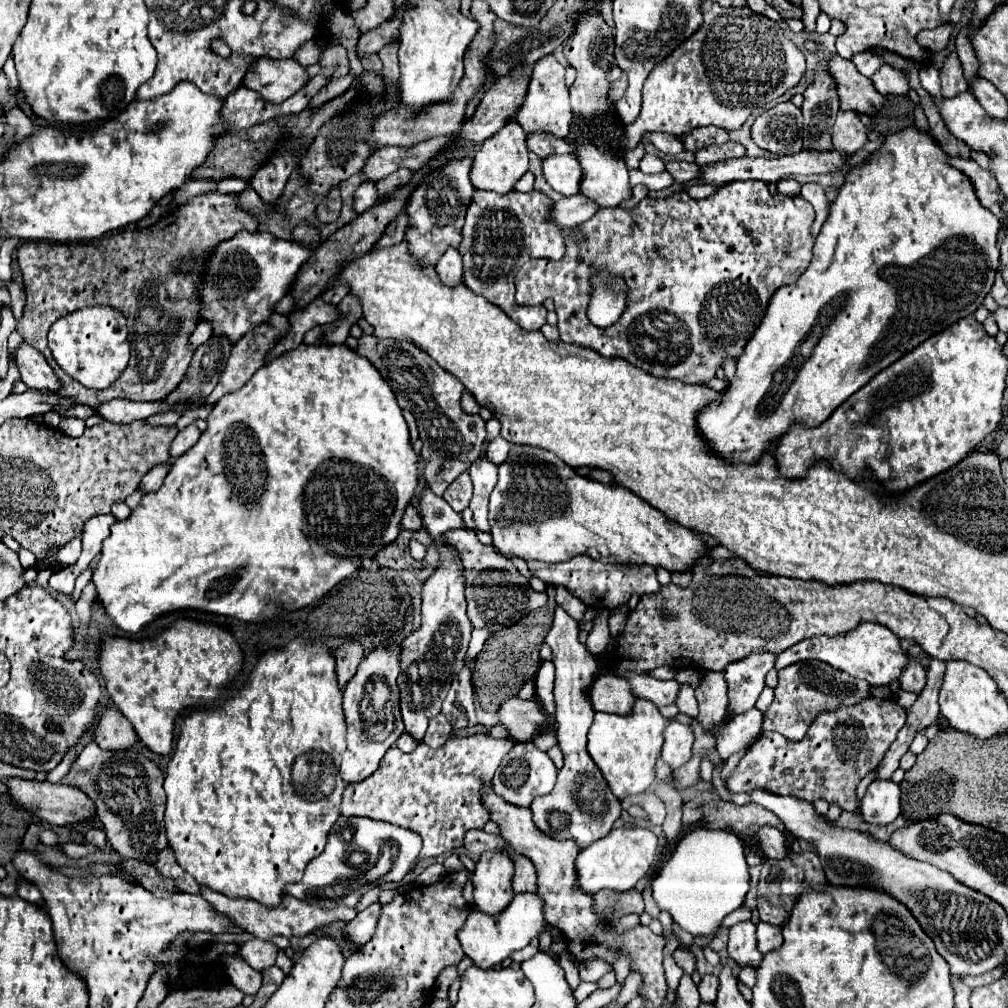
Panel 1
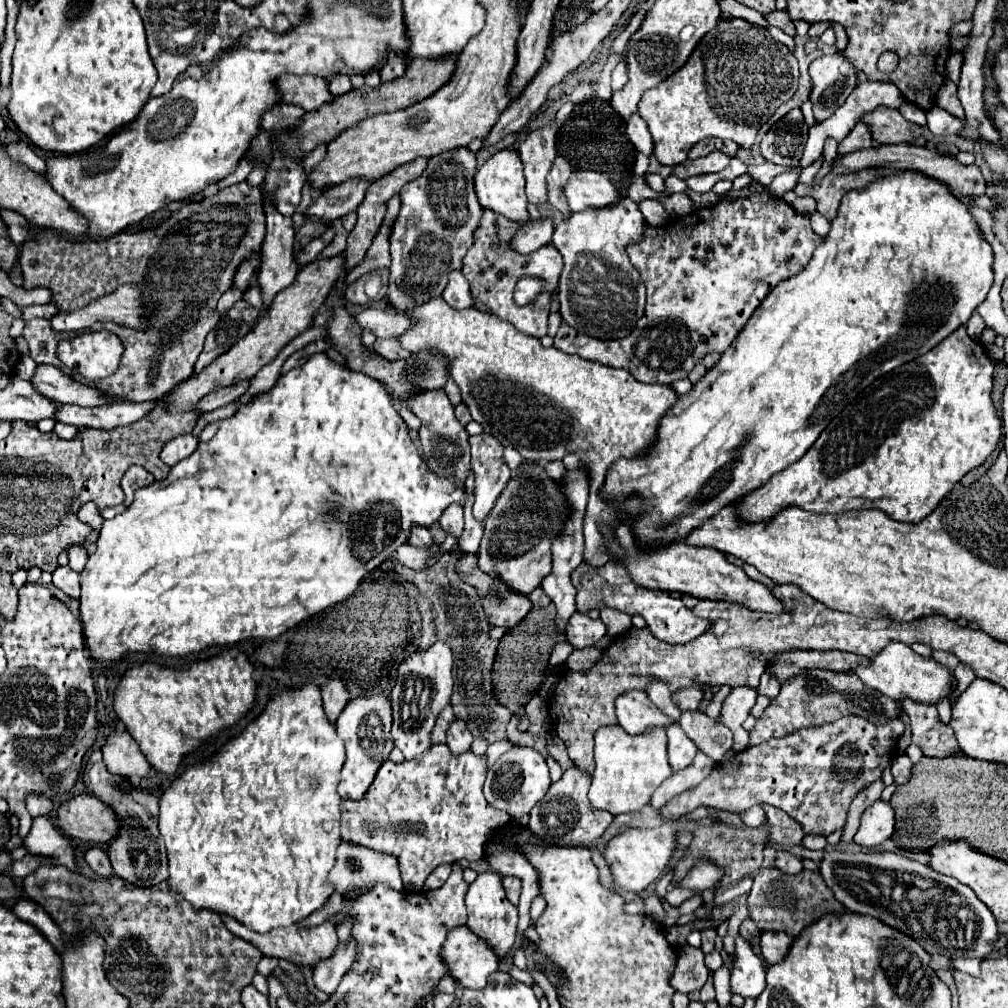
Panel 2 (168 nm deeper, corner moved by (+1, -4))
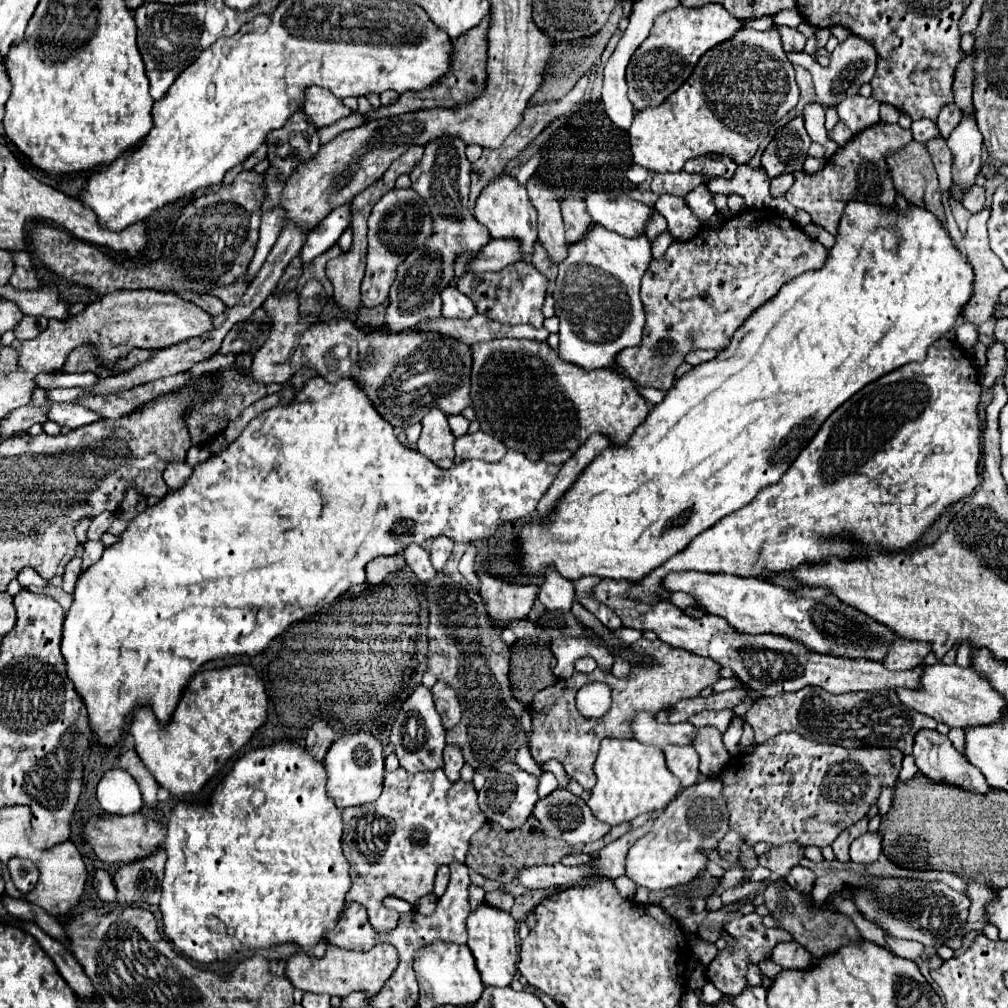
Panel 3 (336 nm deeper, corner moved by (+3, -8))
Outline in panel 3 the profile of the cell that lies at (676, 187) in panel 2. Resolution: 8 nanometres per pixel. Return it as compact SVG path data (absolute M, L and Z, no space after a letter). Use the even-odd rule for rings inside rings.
M705 184L697 186L693 192L689 192L685 196L689 208L697 214L697 218L703 222L707 218L711 218L715 214L715 202L713 202L713 194L705 188Z

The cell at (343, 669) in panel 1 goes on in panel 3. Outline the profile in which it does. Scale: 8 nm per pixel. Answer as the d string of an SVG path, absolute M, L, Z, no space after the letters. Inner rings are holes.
M317 720L305 738L305 748L315 756L315 760L321 762L325 758L329 746L333 744L333 740L335 740L335 734L333 734L331 726L325 720Z

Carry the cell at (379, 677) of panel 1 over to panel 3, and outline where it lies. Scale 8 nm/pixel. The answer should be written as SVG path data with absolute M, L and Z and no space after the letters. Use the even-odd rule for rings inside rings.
M371 732L345 734L329 748L325 756L327 770L327 792L339 810L349 806L359 806L377 800L383 788L383 746Z

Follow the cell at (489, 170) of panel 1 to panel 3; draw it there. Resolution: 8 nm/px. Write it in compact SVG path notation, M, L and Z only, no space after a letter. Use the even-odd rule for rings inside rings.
M497 176L485 192L477 198L475 218L483 224L491 238L513 238L521 244L523 254L533 254L537 242L537 210L529 202L525 186L521 186L513 176Z

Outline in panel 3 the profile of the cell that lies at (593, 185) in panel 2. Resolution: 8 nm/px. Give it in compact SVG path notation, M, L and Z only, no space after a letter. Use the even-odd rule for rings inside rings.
M589 192L585 204L597 224L625 238L647 234L647 222L653 216L653 208L647 204L631 200L629 196L609 198L607 192Z

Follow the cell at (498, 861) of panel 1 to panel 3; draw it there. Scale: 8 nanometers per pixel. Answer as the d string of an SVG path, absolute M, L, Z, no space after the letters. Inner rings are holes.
M481 904L477 910L469 914L467 928L469 928L469 950L475 958L477 970L481 974L481 980L485 986L509 986L513 976L517 974L517 962L519 962L519 936L515 936L515 920L509 912L489 908L487 904Z

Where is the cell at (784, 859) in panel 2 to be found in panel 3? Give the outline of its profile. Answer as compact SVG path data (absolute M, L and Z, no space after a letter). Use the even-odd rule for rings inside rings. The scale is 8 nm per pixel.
M795 866L789 876L785 878L785 882L795 888L797 892L811 892L813 886L815 886L815 874L809 870L809 868L803 868L803 866Z

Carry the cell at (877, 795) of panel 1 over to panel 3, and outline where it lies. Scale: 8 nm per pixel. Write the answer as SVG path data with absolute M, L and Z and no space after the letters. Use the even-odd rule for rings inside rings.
M863 834L851 844L851 860L857 864L871 864L881 854L881 838L879 834Z

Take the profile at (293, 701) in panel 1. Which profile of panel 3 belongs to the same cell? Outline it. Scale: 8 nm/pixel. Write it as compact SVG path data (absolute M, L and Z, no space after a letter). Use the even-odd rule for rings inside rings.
M277 742L267 748L257 748L247 752L243 758L235 762L231 772L223 778L223 782L217 786L213 798L209 804L197 806L197 804L187 804L179 802L175 810L171 812L169 826L167 826L167 840L165 840L165 850L167 850L167 866L165 866L165 878L163 878L163 896L159 902L159 912L161 912L161 928L163 934L173 946L185 956L201 964L211 964L211 962L227 962L235 952L241 950L261 950L261 948L273 948L281 944L297 944L305 952L313 952L319 944L327 942L325 932L335 928L337 920L341 918L345 910L345 896L351 888L351 876L349 876L349 864L341 852L341 812L335 808L333 800L327 796L325 790L327 774L325 766L317 762L309 752L305 752L299 744L293 742ZM253 792L263 794L263 802L249 802Z

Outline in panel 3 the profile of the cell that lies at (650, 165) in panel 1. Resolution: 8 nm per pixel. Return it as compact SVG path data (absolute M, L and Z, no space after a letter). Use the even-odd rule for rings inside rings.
M665 194L655 202L655 208L661 216L665 216L665 220L669 224L669 234L675 240L693 238L701 228L699 218L691 212L691 208L687 206L687 202L683 198Z

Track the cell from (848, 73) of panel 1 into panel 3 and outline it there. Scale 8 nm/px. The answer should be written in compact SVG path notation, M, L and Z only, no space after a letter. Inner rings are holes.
M909 142L901 152L891 154L891 156L887 158L887 164L889 164L889 168L891 168L891 176L893 176L893 182L895 182L897 192L899 192L909 204L933 212L933 214L939 218L939 222L945 226L943 198L941 198L937 174L935 174L935 168L933 168L933 162L931 162L931 156L929 156L925 144L921 144L921 142Z

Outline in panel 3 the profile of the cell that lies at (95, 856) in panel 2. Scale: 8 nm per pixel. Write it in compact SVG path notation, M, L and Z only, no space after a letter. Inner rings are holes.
M97 870L95 878L93 878L93 886L95 886L97 896L99 896L101 902L107 902L107 904L117 902L117 890L113 886L113 880L111 880L111 874L109 872Z

